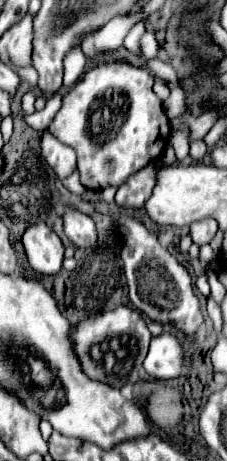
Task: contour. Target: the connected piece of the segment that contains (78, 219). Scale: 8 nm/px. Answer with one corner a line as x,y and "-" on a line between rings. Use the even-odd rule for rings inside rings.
67,208
63,220
65,220
65,234
77,248
97,246
97,230
93,220
87,214
81,214
75,208

